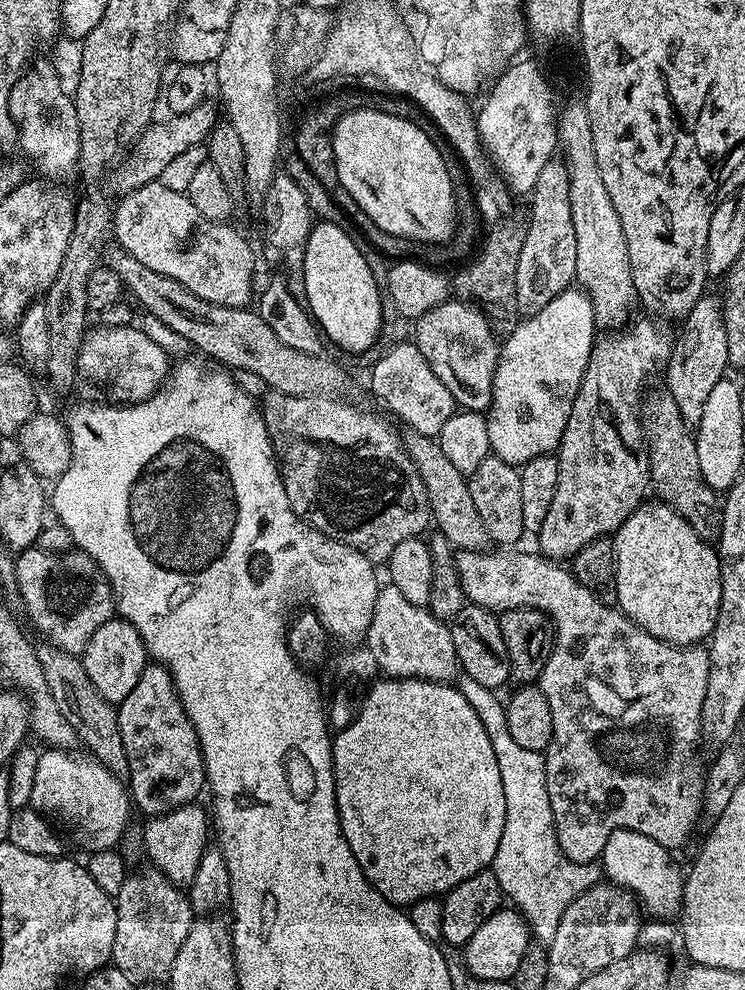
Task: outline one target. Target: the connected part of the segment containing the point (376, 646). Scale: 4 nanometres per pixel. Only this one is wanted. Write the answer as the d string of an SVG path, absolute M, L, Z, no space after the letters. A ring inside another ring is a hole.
M391 586L380 589L376 613L366 633L366 647L374 654L374 662L378 662L380 672L388 678L448 682L458 672L451 627L427 608L408 602L402 590Z

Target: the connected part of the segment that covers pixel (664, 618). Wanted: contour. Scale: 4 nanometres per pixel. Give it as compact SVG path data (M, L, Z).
M642 502L625 518L620 527L614 533L614 541L616 545L616 576L614 593L616 592L615 603L620 611L625 612L635 624L640 624L647 632L654 634L660 640L668 640L672 644L690 644L699 645L701 642L707 641L712 635L716 619L718 618L718 610L720 609L720 599L722 598L722 582L720 581L720 558L715 547L712 548L705 537L700 536L690 526L690 522L685 516L681 516L671 504L667 502L659 502L660 504L648 504Z

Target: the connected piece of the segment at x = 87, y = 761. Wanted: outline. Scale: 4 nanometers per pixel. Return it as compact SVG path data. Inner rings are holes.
M48 748L39 753L31 807L49 818L55 818L58 824L60 819L59 827L66 836L68 831L67 839L85 848L85 853L116 848L119 840L121 843L125 839L130 824L130 793L125 781L119 776L113 776L108 768L102 767L97 760L87 755L72 755L76 754L59 748Z

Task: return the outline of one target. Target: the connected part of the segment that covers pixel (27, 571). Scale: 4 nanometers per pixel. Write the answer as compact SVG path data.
M33 546L15 557L14 571L20 604L28 604L28 616L33 626L55 648L80 656L90 638L94 638L94 630L98 630L102 622L113 619L116 597L112 594L112 584L90 554L79 550L61 554Z

